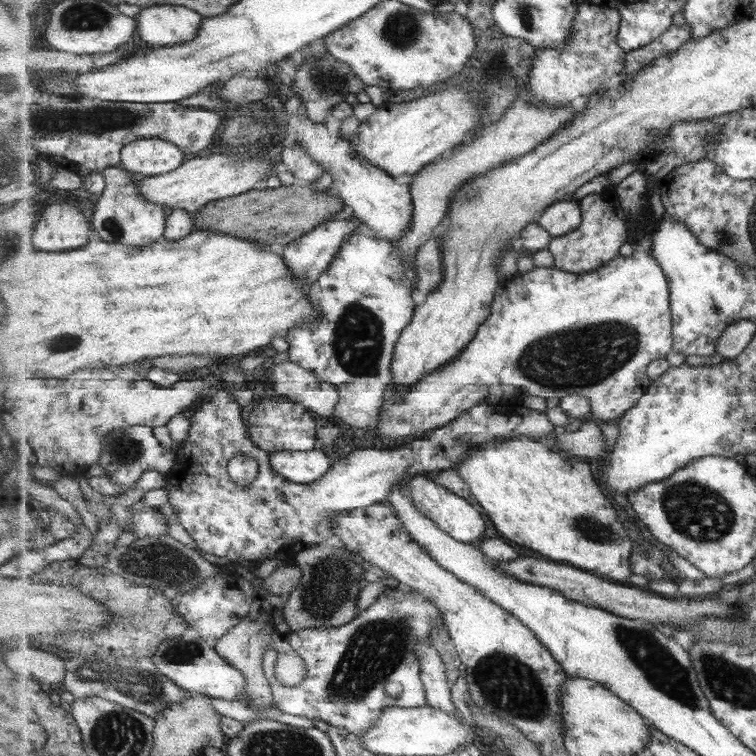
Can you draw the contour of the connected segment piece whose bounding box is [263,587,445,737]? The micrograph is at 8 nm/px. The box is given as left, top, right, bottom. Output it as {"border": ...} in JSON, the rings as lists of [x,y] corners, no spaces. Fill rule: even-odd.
{"border":[[[387,587],[387,591],[376,601],[356,615],[355,620],[341,626],[327,628],[306,628],[292,631],[288,641],[299,653],[306,664],[308,675],[299,686],[285,686],[277,678],[277,661],[280,657],[277,649],[265,648],[263,670],[269,679],[273,691],[273,702],[282,712],[297,717],[321,720],[329,726],[337,726],[361,737],[373,727],[373,722],[381,717],[386,709],[422,708],[428,706],[427,691],[421,680],[421,661],[416,655],[416,646],[430,638],[431,631],[445,627],[442,612],[422,594],[411,589],[410,593],[401,593],[396,588]]]}

